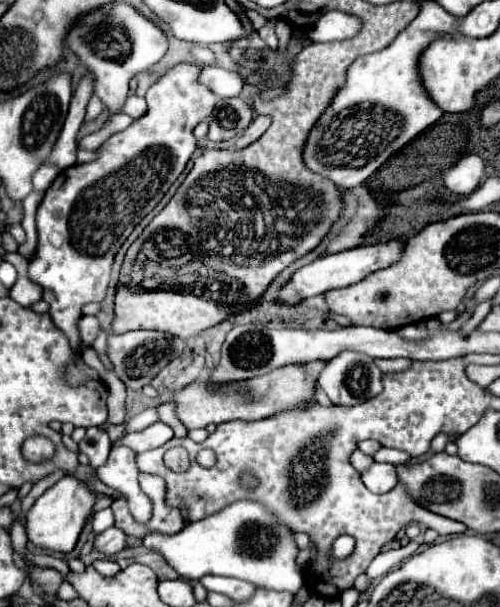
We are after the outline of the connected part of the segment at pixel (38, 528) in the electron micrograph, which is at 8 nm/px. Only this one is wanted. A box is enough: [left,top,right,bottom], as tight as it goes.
[25,476,93,554]

